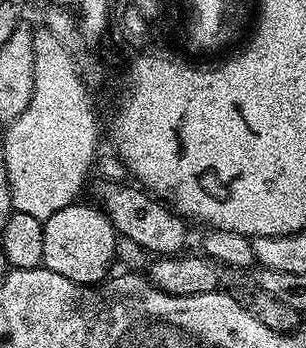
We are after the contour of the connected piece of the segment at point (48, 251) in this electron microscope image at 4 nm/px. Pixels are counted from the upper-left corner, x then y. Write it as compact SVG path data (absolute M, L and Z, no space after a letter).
M72 204L53 212L43 222L44 256L42 265L48 270L73 280L79 286L94 286L108 277L107 269L117 258L117 235L111 221L98 205L79 206Z

